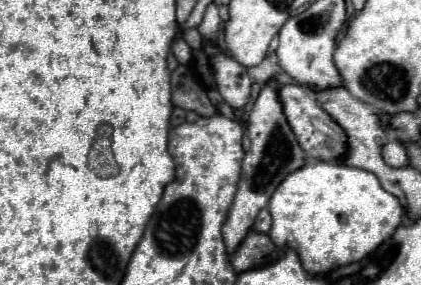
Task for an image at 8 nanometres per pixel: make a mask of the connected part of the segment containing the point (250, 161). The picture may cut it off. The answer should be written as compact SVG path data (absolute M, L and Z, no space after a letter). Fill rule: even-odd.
M269 79L263 85L263 89L259 91L259 95L255 99L255 105L251 109L251 115L249 115L247 137L251 141L251 147L245 153L241 181L237 185L237 193L235 193L233 205L229 209L229 215L227 215L227 219L225 219L223 227L221 227L227 253L235 253L235 249L247 237L247 233L253 227L253 221L255 221L257 213L263 207L267 207L269 197L273 195L273 191L277 189L277 185L287 175L291 175L293 171L301 169L307 163L305 153L297 145L297 137L295 137L293 129L289 127L287 117L283 113L283 101L279 97L279 83L277 83L277 79Z

